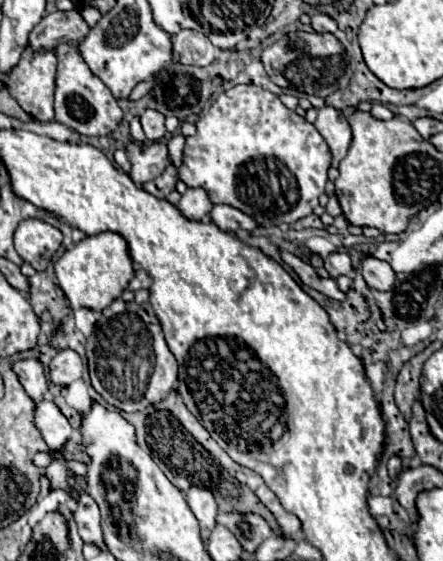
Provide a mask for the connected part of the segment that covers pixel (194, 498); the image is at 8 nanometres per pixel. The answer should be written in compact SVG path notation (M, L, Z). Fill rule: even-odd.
M191 486L185 492L187 504L191 508L191 512L197 516L199 524L201 524L201 538L207 544L209 542L209 534L215 528L215 516L217 516L217 502L213 498L213 494L207 488L201 486Z

